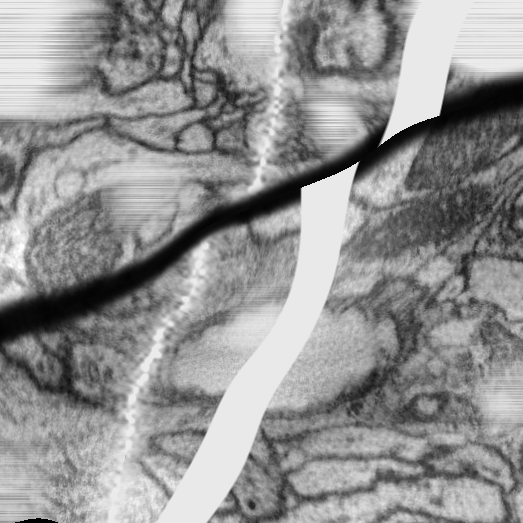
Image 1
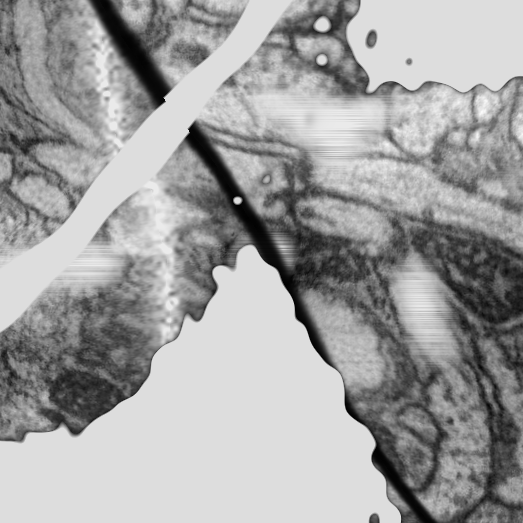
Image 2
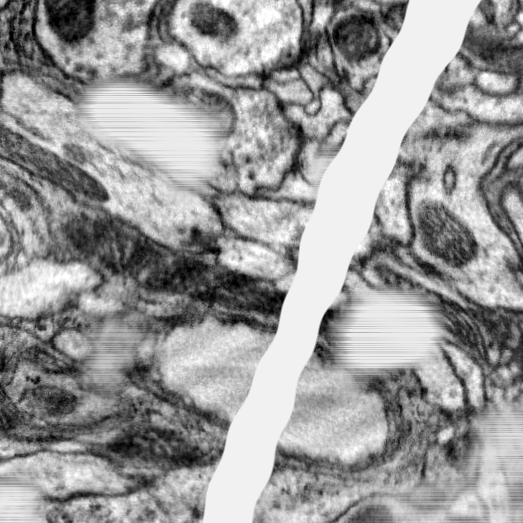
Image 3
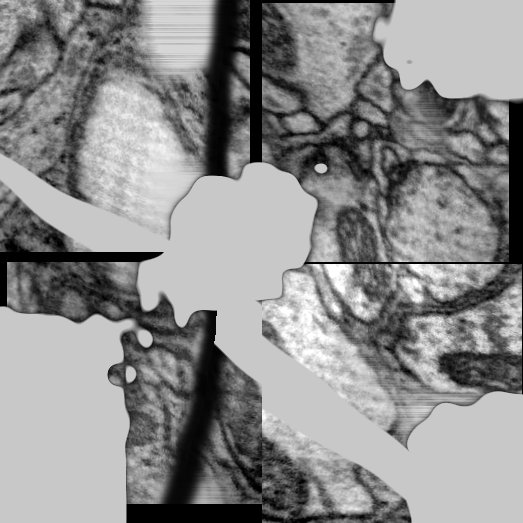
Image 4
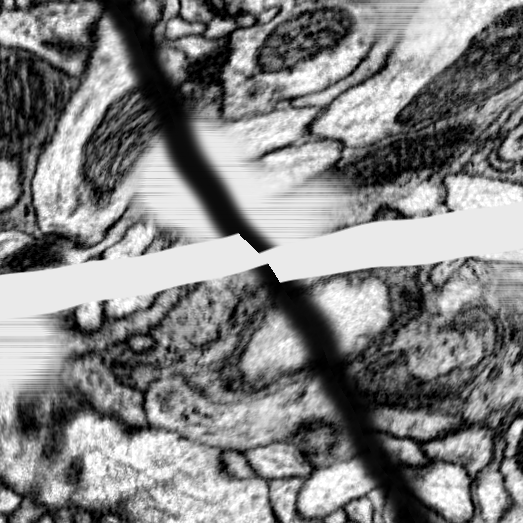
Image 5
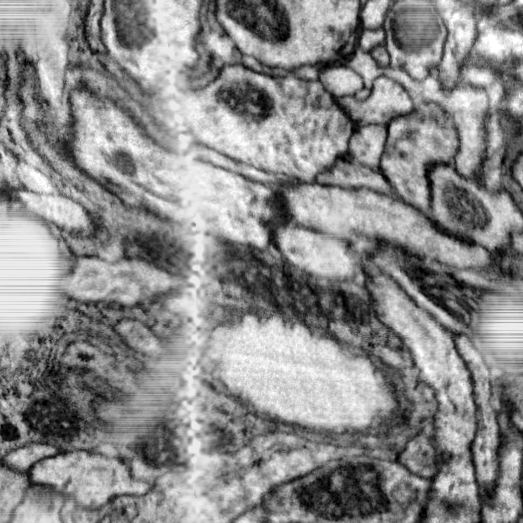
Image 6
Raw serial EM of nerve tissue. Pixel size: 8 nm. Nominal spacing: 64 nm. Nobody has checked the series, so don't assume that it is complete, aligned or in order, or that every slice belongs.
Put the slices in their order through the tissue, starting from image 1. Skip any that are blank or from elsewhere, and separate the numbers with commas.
1, 5, 4, 3, 6, 2

